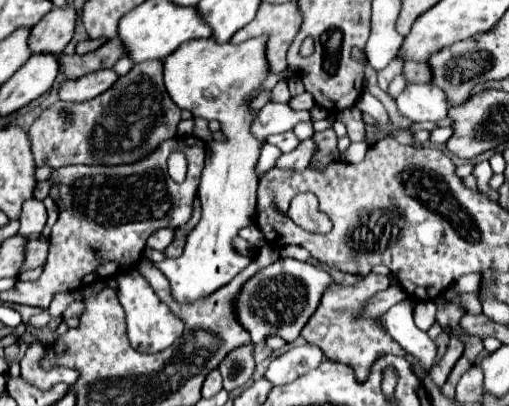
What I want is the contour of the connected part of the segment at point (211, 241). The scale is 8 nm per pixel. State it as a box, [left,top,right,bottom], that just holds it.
[154,35,270,303]

